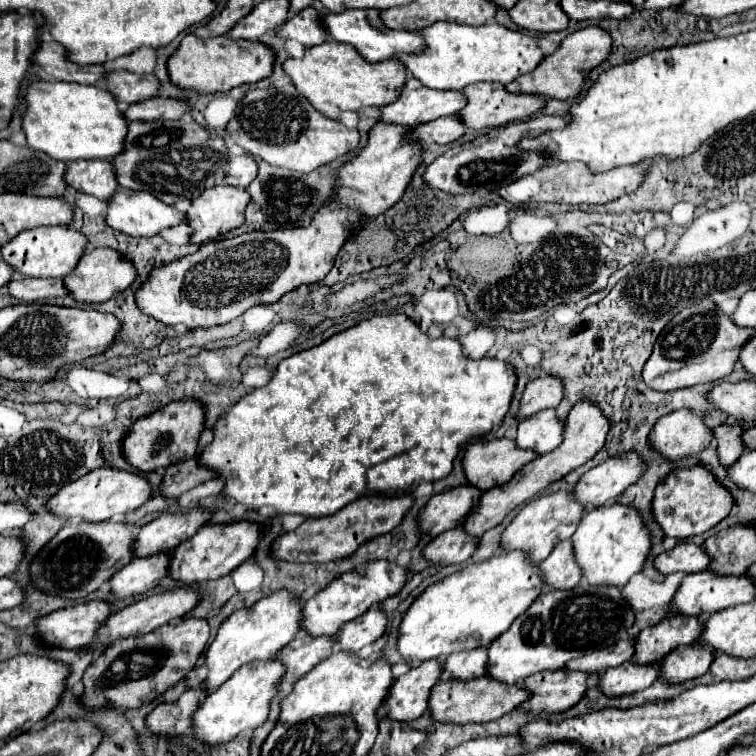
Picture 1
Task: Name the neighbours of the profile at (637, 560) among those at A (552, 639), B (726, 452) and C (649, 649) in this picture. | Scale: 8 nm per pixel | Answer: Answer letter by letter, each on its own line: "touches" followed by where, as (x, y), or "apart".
A: touches (600, 584)
B: apart
C: apart

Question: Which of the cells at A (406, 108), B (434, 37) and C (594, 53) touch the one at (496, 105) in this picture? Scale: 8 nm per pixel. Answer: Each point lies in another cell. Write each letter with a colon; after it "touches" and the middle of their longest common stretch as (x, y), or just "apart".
A: touches (465, 104)
B: touches (482, 81)
C: touches (523, 93)

